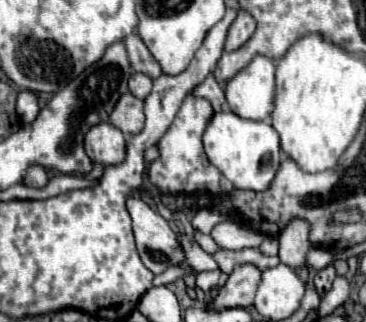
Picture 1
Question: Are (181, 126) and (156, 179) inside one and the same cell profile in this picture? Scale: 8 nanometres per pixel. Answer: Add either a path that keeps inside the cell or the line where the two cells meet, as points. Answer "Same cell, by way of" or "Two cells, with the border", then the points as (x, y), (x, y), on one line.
Same cell, by way of (165, 182)

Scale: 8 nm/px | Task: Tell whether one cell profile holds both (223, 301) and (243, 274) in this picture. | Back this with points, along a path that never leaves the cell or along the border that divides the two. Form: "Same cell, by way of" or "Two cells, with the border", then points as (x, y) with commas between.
Same cell, by way of (231, 284)

